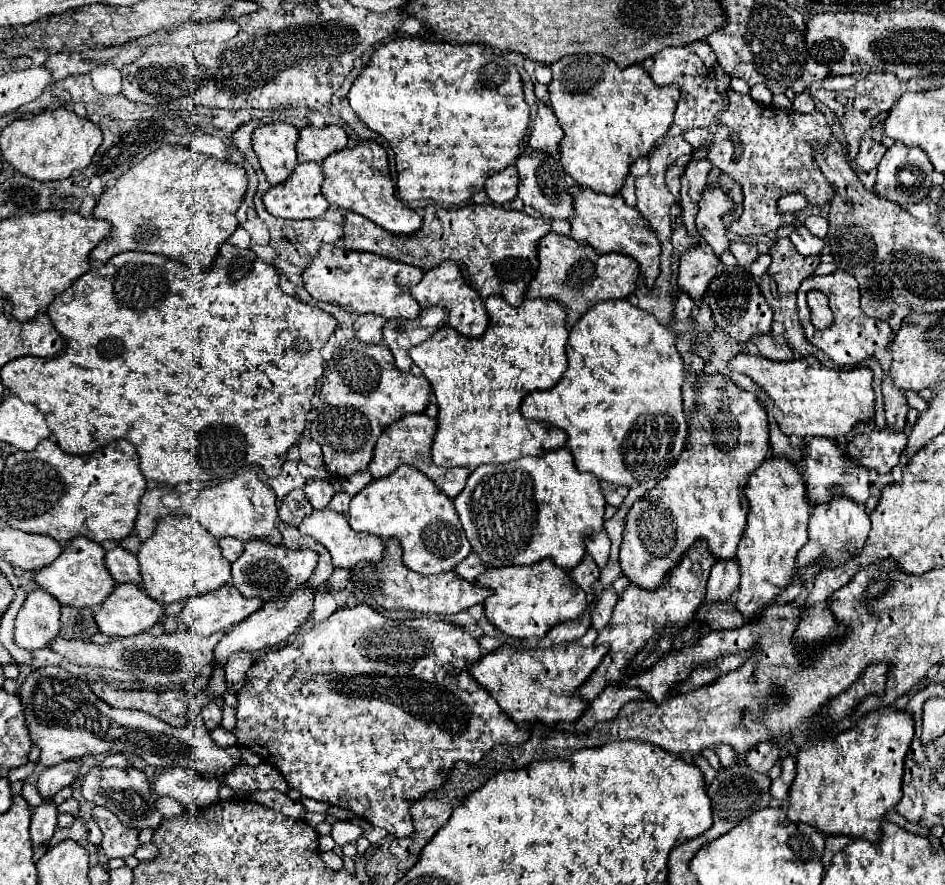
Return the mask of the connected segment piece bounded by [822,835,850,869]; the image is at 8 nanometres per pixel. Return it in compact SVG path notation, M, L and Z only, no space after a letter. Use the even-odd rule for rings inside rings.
M832 835L832 837L826 837L826 849L824 849L824 867L828 869L830 863L832 863L832 857L842 851L846 845L850 843L850 837L844 837L844 835Z

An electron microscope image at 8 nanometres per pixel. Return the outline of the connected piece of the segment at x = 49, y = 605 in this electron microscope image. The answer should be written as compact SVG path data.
M36 589L28 593L26 603L22 605L16 617L14 641L22 649L40 649L48 647L50 641L60 631L60 603L46 593Z

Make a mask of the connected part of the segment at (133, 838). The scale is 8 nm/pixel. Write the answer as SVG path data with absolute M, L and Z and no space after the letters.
M94 807L92 819L102 829L102 845L100 847L108 859L128 857L128 855L136 853L136 849L140 847L140 841L138 841L140 831L138 829L122 825L122 821L104 807Z

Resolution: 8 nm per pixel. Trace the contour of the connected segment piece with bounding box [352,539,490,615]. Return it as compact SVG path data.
M398 539L386 541L386 551L384 551L384 557L380 561L358 563L352 569L352 581L354 581L356 589L374 597L374 601L384 609L406 609L406 611L436 613L436 615L460 613L476 603L484 603L484 599L490 595L490 589L478 587L478 585L458 577L456 571L440 573L434 577L426 577L426 575L410 571L402 563L402 547L400 547Z

